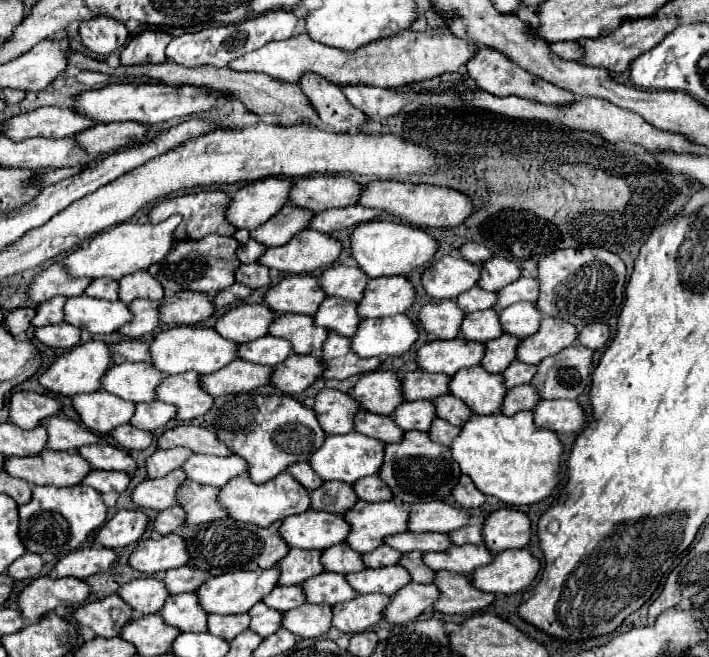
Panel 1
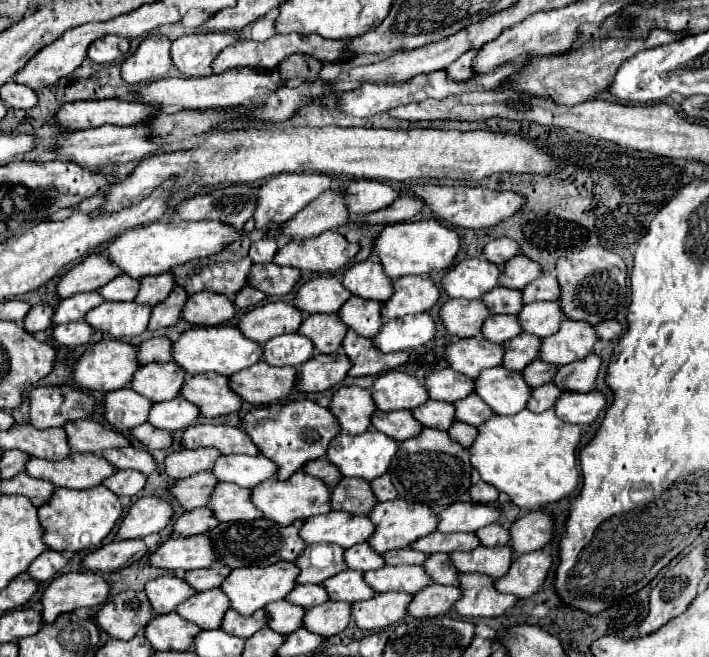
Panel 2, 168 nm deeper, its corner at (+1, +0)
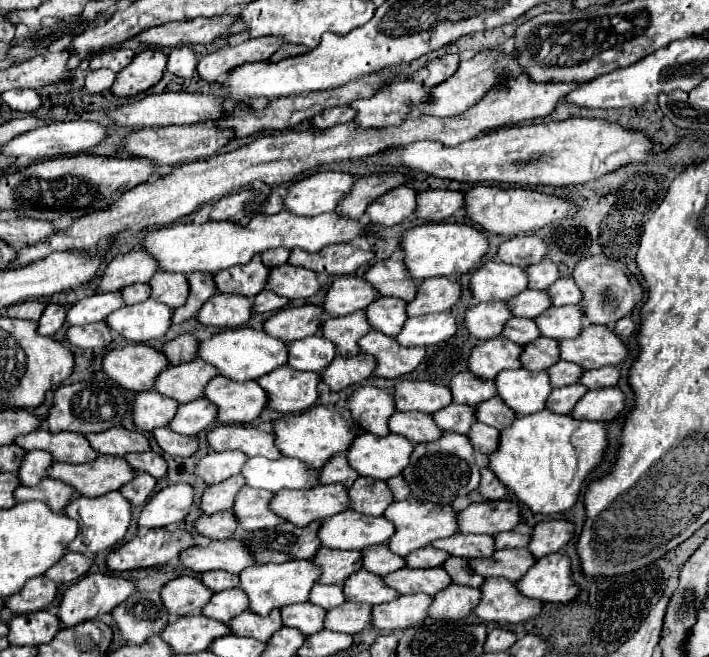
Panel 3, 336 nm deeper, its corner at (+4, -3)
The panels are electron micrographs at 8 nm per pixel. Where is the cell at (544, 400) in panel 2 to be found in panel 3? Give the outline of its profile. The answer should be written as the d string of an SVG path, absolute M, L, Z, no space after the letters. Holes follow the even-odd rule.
M578 383L570 385L570 387L560 387L560 389L552 389L552 393L546 399L546 409L554 411L554 413L570 413L574 403L588 391L588 387L582 387Z

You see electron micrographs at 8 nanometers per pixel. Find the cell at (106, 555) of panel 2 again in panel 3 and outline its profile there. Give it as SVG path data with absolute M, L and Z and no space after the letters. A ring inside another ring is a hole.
M182 527L140 531L132 541L108 553L106 567L108 571L130 571L158 563L168 563L190 545L194 545L194 537L190 531Z

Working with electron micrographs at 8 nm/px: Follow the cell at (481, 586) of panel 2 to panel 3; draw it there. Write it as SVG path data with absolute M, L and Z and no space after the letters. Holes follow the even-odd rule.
M502 577L484 579L482 599L474 607L474 615L486 623L520 623L540 613L540 603L524 595L518 595L514 583Z

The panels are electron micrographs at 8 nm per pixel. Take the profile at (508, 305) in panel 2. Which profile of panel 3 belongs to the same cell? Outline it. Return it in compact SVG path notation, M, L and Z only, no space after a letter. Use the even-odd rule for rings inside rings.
M522 291L514 297L510 297L506 301L506 305L510 307L510 313L514 317L528 317L534 319L538 317L542 311L546 311L550 307L550 299L544 291Z

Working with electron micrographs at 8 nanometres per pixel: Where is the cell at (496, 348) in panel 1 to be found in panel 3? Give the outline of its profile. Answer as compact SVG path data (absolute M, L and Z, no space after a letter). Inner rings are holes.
M538 337L522 349L522 355L518 359L522 367L528 371L548 369L558 361L558 341L548 337Z

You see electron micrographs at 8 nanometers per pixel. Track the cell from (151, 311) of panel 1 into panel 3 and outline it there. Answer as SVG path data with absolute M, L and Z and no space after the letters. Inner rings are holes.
M190 273L188 275L188 285L190 285L190 295L186 299L186 303L178 309L172 311L172 323L182 323L190 317L194 317L198 313L198 309L202 307L202 303L214 295L214 283L212 283L212 275L210 273Z

